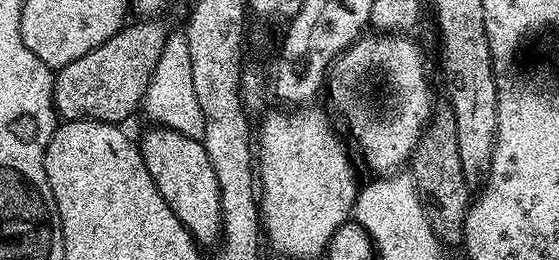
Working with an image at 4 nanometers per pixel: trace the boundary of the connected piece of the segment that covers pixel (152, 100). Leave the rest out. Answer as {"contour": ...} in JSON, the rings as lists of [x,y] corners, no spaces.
{"contour":[[[169,32],[165,36],[162,53],[152,72],[148,89],[144,93],[142,113],[157,126],[173,129],[187,137],[203,138],[204,116],[194,95],[194,79],[190,71],[190,47],[188,38],[183,32]]]}

